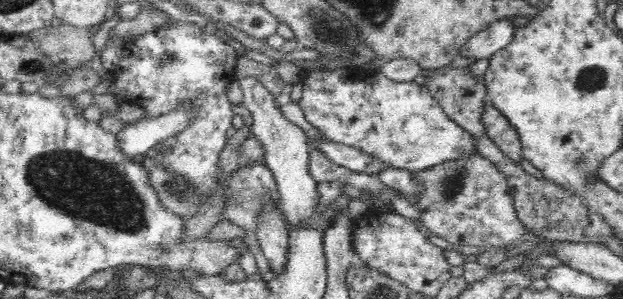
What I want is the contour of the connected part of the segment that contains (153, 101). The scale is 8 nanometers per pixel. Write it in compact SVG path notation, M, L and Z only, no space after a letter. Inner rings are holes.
M176 22L175 26L170 23L164 30L125 42L125 49L126 53L111 72L116 76L113 82L117 92L126 94L128 103L147 110L147 118L168 114L185 100L192 100L199 107L202 119L180 133L180 137L168 141L165 146L170 151L162 145L160 150L152 149L151 155L168 169L185 175L208 195L217 185L216 162L227 143L226 132L235 115L226 91L231 82L237 81L236 64L240 55L215 32L188 22ZM165 54L176 54L176 61L168 67L159 67L159 60Z

